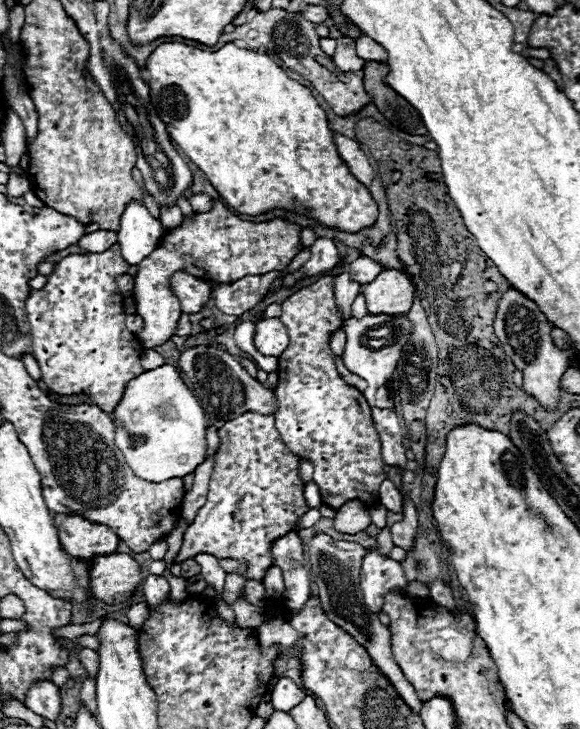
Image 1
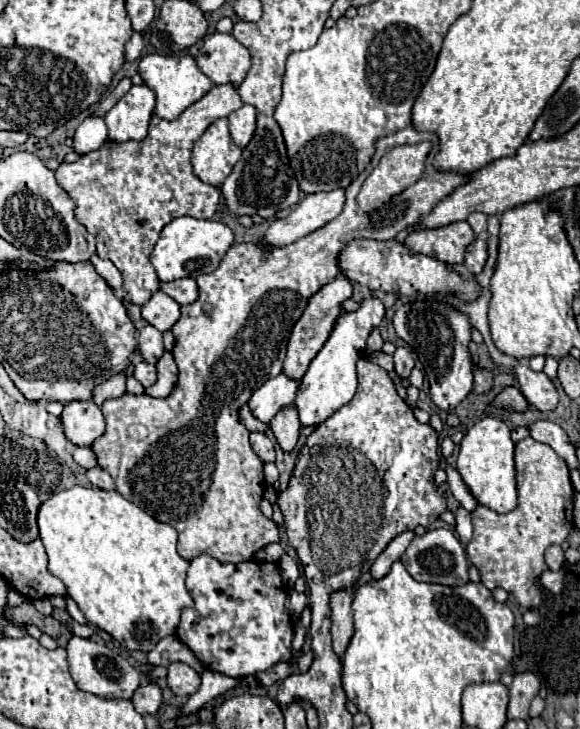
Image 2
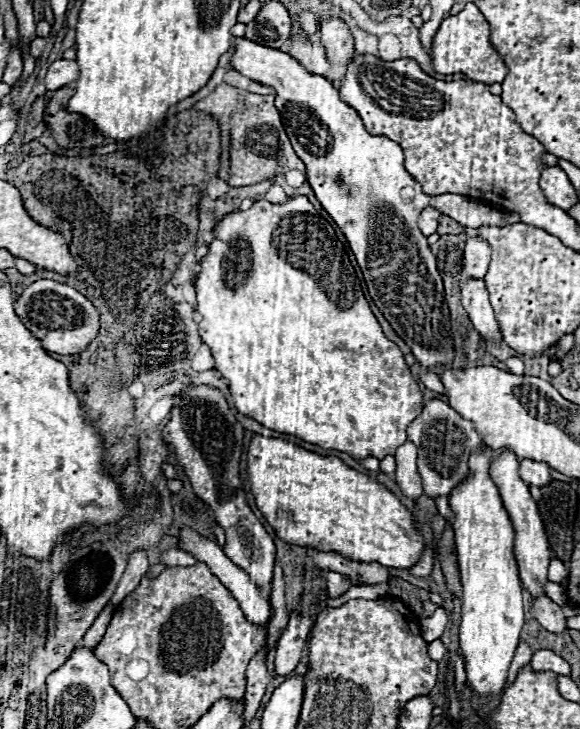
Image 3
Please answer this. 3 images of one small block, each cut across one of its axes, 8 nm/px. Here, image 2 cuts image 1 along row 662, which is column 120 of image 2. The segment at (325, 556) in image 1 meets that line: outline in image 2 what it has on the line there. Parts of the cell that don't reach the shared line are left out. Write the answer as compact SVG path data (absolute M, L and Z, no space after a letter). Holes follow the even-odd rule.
M116 374L110 380L106 380L104 384L98 384L94 388L94 398L92 400L94 400L96 406L102 406L102 402L118 398L124 392L126 392L126 378L124 378L124 374Z

